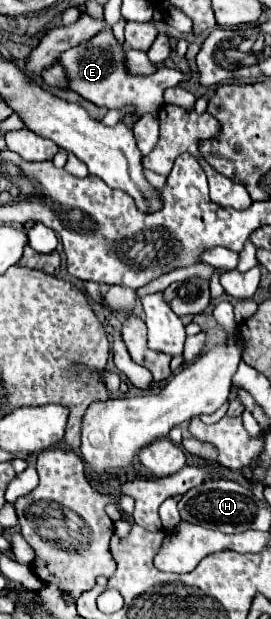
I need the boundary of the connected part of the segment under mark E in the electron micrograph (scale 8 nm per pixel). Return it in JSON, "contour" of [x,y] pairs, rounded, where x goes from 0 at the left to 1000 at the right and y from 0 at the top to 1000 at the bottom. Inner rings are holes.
{"contour":[[[369,50],[332,66],[280,73],[229,86],[221,102],[244,108],[244,118],[258,124],[258,141],[310,160],[354,166],[362,173],[391,176],[443,176],[443,173],[494,173],[502,186],[531,183],[576,183],[605,170],[598,150],[620,141],[649,141],[679,124],[657,111],[627,111],[613,105],[590,105],[576,118],[524,124],[524,121],[472,121],[458,108],[458,79],[421,63],[406,50]]]}

